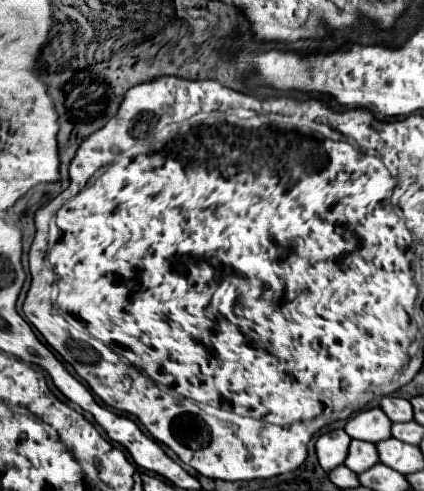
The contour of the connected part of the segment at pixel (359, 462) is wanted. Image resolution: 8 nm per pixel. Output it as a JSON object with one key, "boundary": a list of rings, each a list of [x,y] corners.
{"boundary":[[[352,441],[350,443],[350,451],[344,461],[344,465],[348,469],[352,469],[354,473],[364,473],[378,463],[380,463],[380,459],[378,459],[378,451],[376,451],[374,443],[368,443],[368,441]]]}

